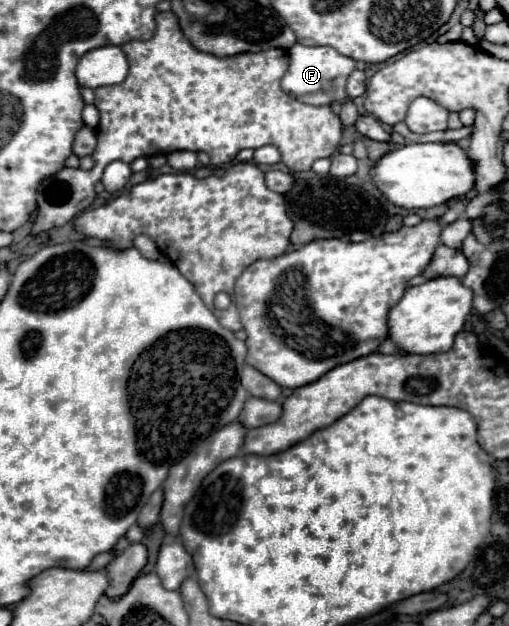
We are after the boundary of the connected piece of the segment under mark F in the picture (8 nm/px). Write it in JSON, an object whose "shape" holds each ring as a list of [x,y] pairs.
{"shape":[[[296,43],[290,49],[290,67],[282,79],[282,89],[288,95],[298,97],[300,101],[310,105],[330,105],[332,101],[344,103],[348,101],[348,95],[344,91],[346,79],[354,69],[356,69],[356,61],[338,53],[332,47],[306,47]]]}

